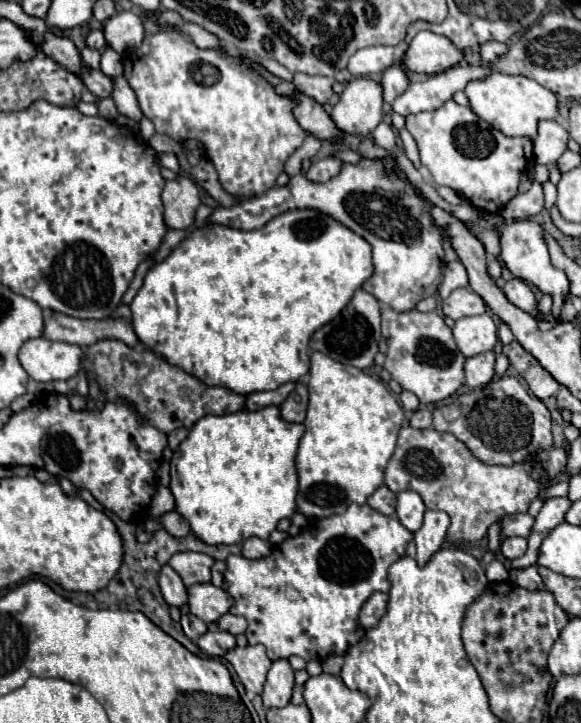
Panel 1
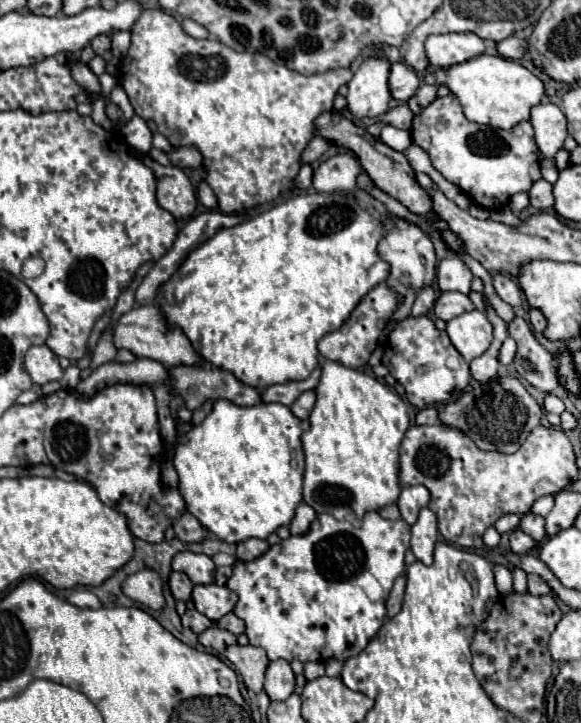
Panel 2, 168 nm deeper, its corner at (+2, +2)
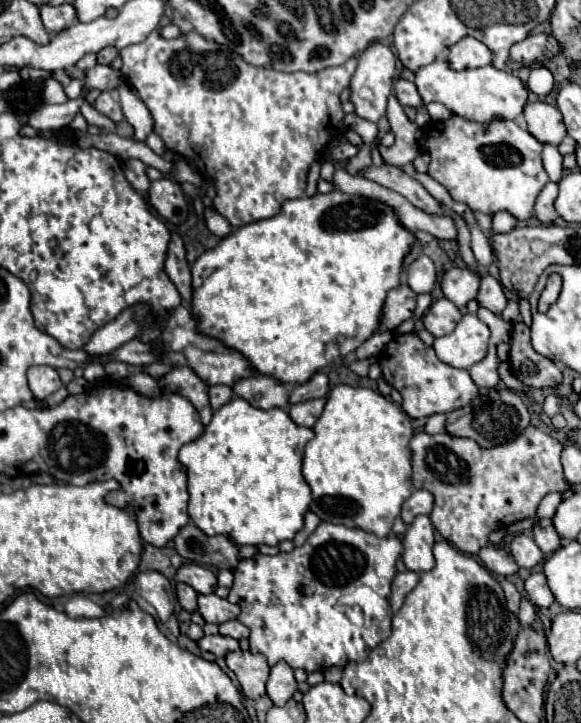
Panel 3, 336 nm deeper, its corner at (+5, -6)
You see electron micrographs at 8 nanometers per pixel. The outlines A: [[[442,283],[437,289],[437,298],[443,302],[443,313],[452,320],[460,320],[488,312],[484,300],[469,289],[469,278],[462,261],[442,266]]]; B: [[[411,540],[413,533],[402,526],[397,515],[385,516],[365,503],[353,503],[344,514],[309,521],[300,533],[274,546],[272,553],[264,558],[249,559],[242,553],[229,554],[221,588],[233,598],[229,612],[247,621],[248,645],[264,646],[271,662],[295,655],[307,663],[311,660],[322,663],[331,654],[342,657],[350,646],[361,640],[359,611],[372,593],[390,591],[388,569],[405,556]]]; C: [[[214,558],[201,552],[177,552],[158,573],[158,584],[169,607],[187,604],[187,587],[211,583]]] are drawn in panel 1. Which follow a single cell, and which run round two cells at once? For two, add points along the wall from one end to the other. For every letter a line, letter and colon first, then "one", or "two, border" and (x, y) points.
A: two, border (468, 287), (456, 287), (443, 301)
B: one
C: two, border (166, 563), (177, 575), (187, 586)

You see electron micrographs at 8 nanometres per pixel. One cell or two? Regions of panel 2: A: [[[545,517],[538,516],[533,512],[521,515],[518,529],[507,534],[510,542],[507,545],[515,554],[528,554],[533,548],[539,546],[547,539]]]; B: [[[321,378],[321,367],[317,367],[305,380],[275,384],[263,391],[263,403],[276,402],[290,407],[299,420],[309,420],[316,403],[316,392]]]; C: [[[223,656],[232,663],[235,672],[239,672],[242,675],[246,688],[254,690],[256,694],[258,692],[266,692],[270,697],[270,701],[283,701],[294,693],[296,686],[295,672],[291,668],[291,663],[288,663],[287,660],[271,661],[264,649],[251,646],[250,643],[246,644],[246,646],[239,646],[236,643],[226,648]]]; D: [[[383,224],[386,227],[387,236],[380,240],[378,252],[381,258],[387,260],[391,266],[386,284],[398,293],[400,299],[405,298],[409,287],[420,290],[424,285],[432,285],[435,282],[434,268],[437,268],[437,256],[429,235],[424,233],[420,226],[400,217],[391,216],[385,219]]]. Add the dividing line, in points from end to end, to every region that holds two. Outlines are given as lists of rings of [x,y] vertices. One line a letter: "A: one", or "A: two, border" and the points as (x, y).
A: two, border (519, 526), (529, 535), (538, 545)
B: two, border (314, 390), (307, 389), (288, 406)
C: two, border (271, 661), (265, 669), (263, 691)
D: one

